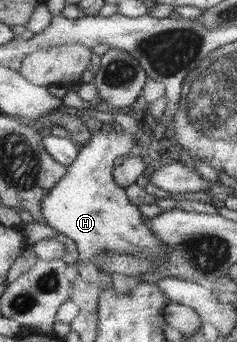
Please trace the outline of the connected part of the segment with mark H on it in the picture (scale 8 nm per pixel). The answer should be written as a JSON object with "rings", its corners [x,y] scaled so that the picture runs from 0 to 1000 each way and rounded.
{"rings":[[[422,368],[414,386],[384,392],[384,406],[329,442],[321,462],[283,485],[283,506],[249,532],[219,544],[198,573],[169,591],[181,608],[186,646],[194,658],[236,675],[236,681],[287,690],[321,716],[325,760],[308,781],[321,787],[333,772],[376,763],[401,746],[430,737],[489,737],[489,743],[540,743],[540,749],[608,749],[616,760],[658,760],[700,743],[700,722],[658,699],[633,664],[616,658],[599,626],[582,617],[578,602],[557,599],[532,576],[527,556],[498,547],[473,523],[477,494],[473,468],[489,456],[553,456],[574,439],[574,389],[549,395],[506,377],[489,386],[473,371],[435,374]]]}

